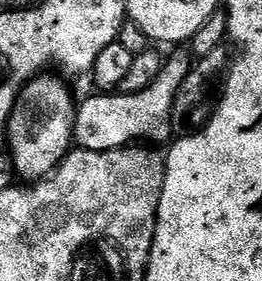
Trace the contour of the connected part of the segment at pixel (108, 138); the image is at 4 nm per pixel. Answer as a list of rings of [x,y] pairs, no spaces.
[[[186,55],[167,58],[162,64],[161,73],[150,87],[125,93],[94,93],[91,99],[86,99],[83,103],[81,100],[74,113],[77,146],[84,151],[114,151],[118,147],[129,147],[139,141],[150,145],[165,144],[171,138],[170,119],[174,115],[178,90],[192,70],[191,56]]]

